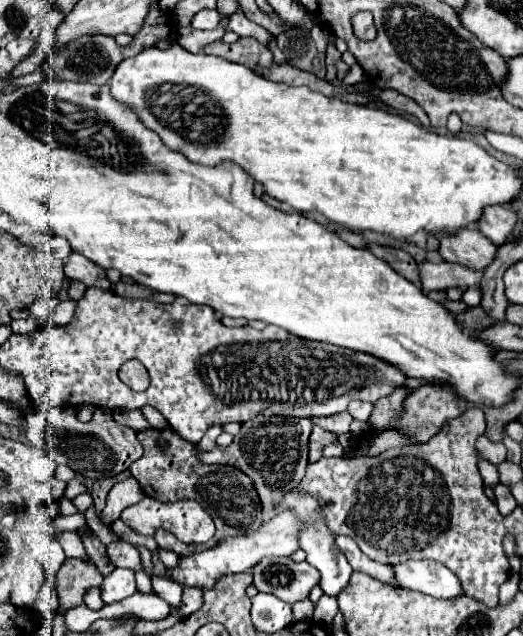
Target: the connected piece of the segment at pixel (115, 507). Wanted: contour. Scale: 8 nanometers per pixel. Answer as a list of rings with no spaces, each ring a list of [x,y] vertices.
[[[126,478],[126,480],[122,480],[116,488],[110,490],[108,500],[106,500],[106,508],[102,510],[102,514],[104,514],[110,522],[114,522],[114,520],[118,520],[118,516],[120,516],[120,512],[122,512],[124,508],[128,508],[130,504],[140,502],[142,498],[144,498],[144,492],[142,492],[142,488],[138,486],[138,482],[134,482],[134,478]]]

